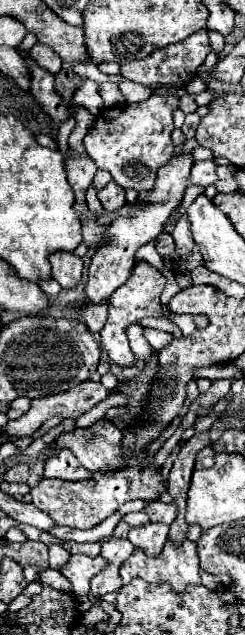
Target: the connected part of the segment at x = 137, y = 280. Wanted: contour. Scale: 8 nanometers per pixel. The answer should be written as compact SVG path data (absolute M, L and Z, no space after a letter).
M136 263L128 281L112 293L110 305L108 305L108 321L106 321L104 329L100 331L102 349L106 351L106 355L110 357L112 363L116 363L120 367L134 365L134 353L130 351L130 345L128 345L126 327L130 323L138 323L138 319L142 319L142 317L162 317L164 309L160 305L160 293L164 289L164 285L166 285L166 277L158 269L154 269L148 263Z

